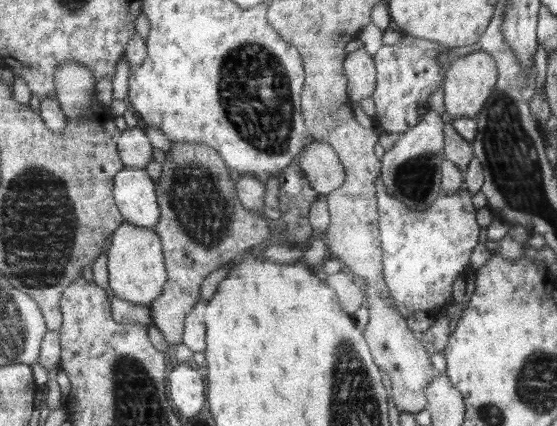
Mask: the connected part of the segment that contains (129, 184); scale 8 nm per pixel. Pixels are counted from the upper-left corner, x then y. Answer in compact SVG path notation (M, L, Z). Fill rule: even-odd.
M125 166L115 176L114 195L124 221L147 229L160 225L161 207L156 184L145 169Z

